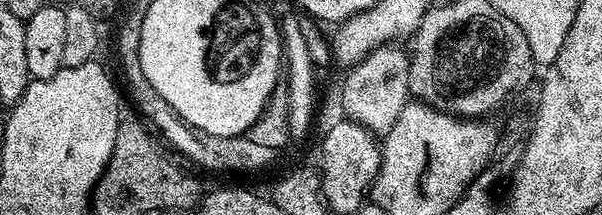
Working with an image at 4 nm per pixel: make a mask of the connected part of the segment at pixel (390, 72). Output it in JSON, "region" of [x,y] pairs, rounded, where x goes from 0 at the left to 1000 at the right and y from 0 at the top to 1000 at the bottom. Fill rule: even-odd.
{"region":[[[656,205],[626,219],[618,251],[610,251],[575,330],[576,367],[570,381],[570,512],[576,526],[571,535],[585,567],[600,572],[625,633],[641,633],[653,595],[653,577],[659,577],[659,540],[666,540],[683,437],[679,409],[683,274],[674,228],[661,233],[659,219]]]}

